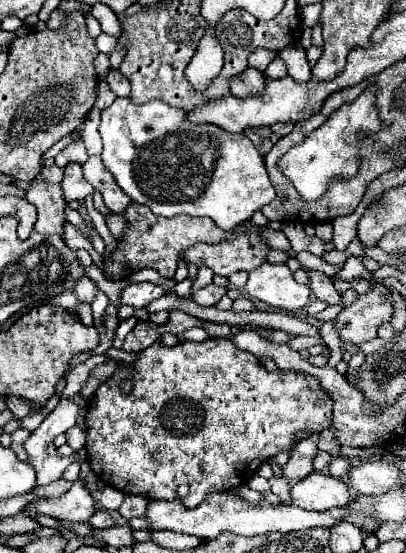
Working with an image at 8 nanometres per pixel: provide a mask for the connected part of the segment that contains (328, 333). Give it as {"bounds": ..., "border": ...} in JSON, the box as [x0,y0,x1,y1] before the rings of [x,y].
{"bounds":[320,320,344,368],"border":[[[334,320],[327,321],[321,326],[320,335],[322,335],[322,339],[324,339],[327,347],[331,350],[327,366],[335,368],[342,360],[344,346],[340,341],[336,328],[334,327]]]}

